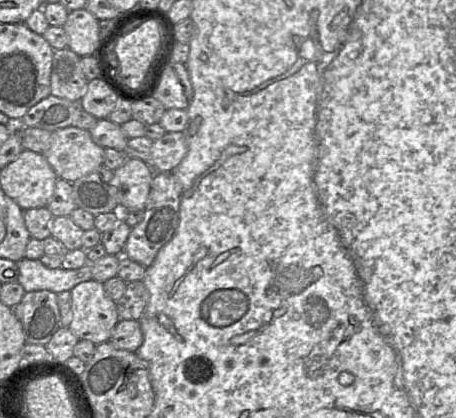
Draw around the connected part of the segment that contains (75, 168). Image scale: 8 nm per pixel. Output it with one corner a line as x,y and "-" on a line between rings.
71,125
53,131
49,148
40,154
47,159
59,179
74,182
103,166
104,149
93,141
89,130

